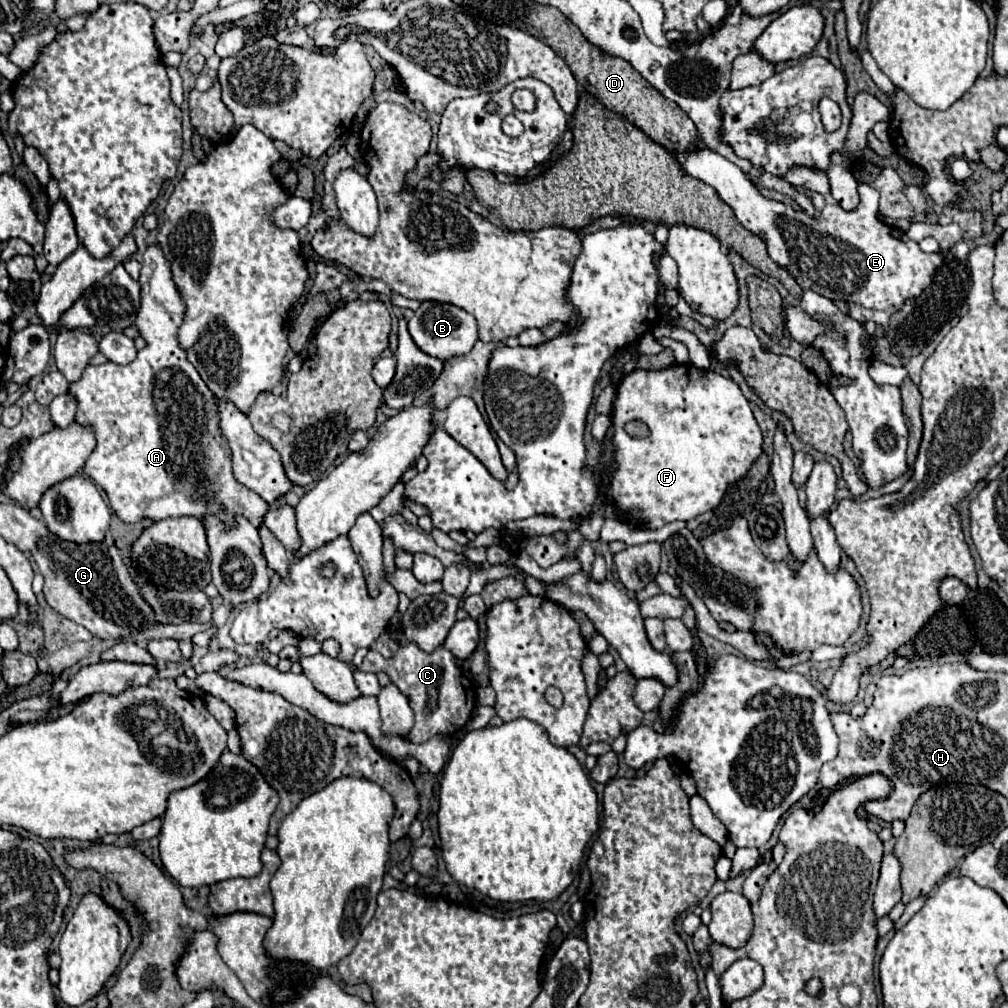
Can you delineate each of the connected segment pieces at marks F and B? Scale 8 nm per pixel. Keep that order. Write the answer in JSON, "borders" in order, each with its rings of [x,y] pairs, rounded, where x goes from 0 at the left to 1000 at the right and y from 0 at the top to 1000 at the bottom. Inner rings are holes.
{"borders":[[[[686,360],[668,362],[654,368],[630,366],[622,370],[612,382],[606,416],[606,436],[610,443],[606,465],[608,499],[612,515],[632,525],[656,525],[666,517],[684,517],[699,507],[709,505],[727,475],[737,473],[757,447],[755,426],[733,382],[723,374],[693,366]],[[630,416],[638,418],[644,424],[644,432],[640,436],[626,436],[618,428],[620,420]]],[[[420,299],[418,305],[412,309],[410,316],[406,318],[406,330],[418,348],[441,358],[451,352],[461,352],[463,348],[467,348],[467,344],[473,338],[473,320],[471,320],[469,313],[465,313],[463,309],[459,309],[451,303]]]]}

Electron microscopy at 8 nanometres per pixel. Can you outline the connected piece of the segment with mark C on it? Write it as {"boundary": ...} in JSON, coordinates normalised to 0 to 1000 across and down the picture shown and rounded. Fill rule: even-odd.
{"boundary":[[[404,638],[398,640],[388,654],[380,654],[374,646],[366,646],[356,664],[384,668],[388,678],[392,678],[396,686],[406,693],[406,699],[410,701],[412,707],[412,721],[406,727],[408,737],[422,737],[432,729],[445,729],[445,721],[447,729],[451,729],[455,725],[455,701],[457,701],[457,721],[465,715],[467,705],[471,701],[471,684],[467,676],[459,670],[457,662],[453,660],[453,652],[439,640],[436,640],[430,648],[422,648],[412,638]]]}

